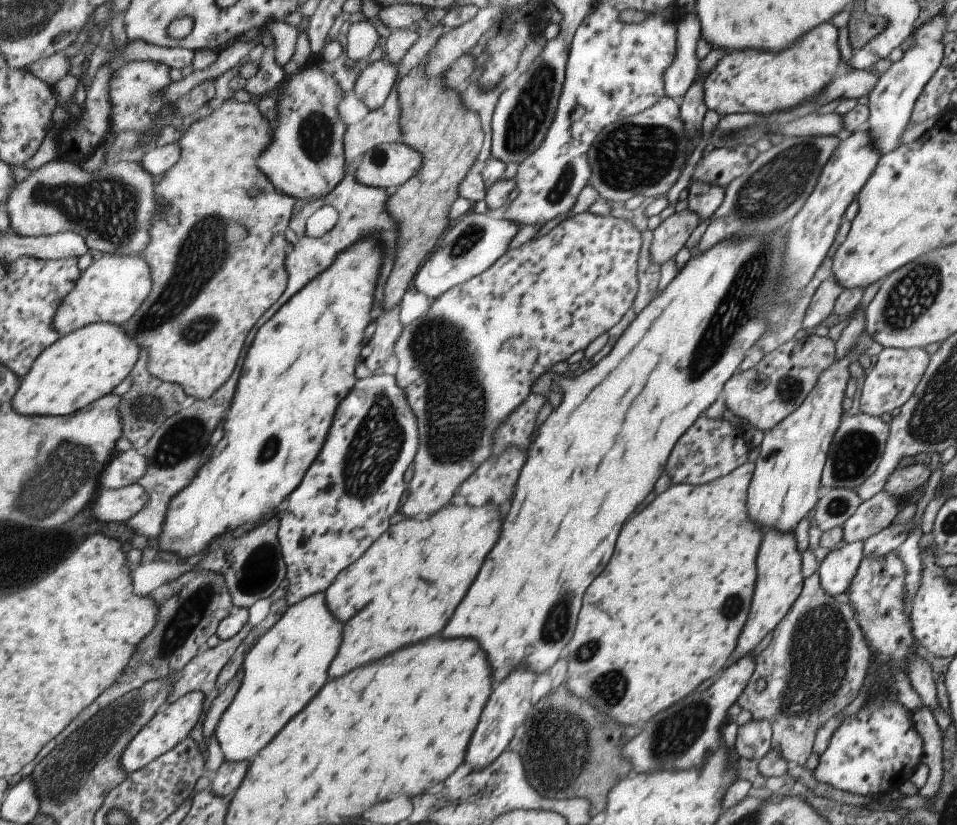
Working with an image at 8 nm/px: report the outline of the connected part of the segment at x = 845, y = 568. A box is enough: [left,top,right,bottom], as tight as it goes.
[819,541,863,598]

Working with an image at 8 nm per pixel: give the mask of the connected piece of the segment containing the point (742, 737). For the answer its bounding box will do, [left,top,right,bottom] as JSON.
[735,720,772,760]

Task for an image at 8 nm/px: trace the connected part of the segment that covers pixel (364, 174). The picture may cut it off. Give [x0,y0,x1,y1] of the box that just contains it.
[356,143,422,191]

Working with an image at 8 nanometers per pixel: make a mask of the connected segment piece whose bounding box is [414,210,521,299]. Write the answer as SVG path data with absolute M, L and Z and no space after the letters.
M470 210L447 228L434 251L418 270L414 278L415 287L426 296L436 299L453 286L482 274L506 254L520 228L520 224L514 220L492 218L486 213Z

